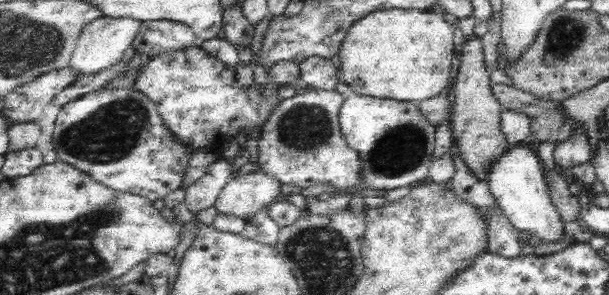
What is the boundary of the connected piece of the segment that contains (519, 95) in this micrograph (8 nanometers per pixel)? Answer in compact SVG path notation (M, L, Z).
M493 85L493 95L497 99L497 103L501 105L501 113L505 111L515 111L515 113L523 113L529 117L531 123L531 139L529 141L539 141L543 143L551 143L551 145L561 145L565 141L571 141L571 137L577 135L585 135L585 139L589 137L589 133L575 123L575 119L571 119L571 115L567 115L565 111L565 101L551 101L551 99L539 99L531 93L525 93L513 85Z

